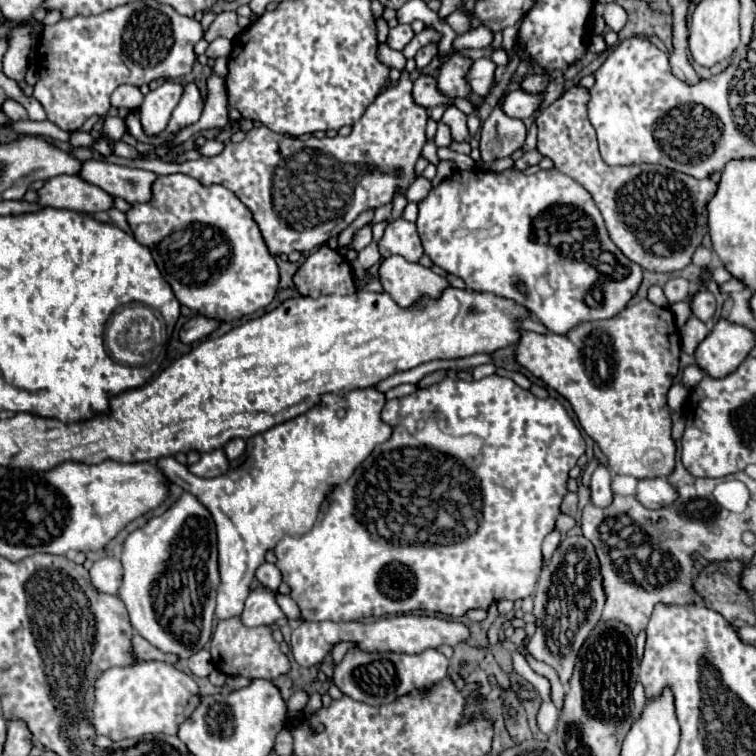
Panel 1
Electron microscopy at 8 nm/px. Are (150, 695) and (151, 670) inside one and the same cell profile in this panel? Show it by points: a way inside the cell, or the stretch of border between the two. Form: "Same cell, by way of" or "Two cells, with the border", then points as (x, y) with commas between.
Same cell, by way of (140, 683)

